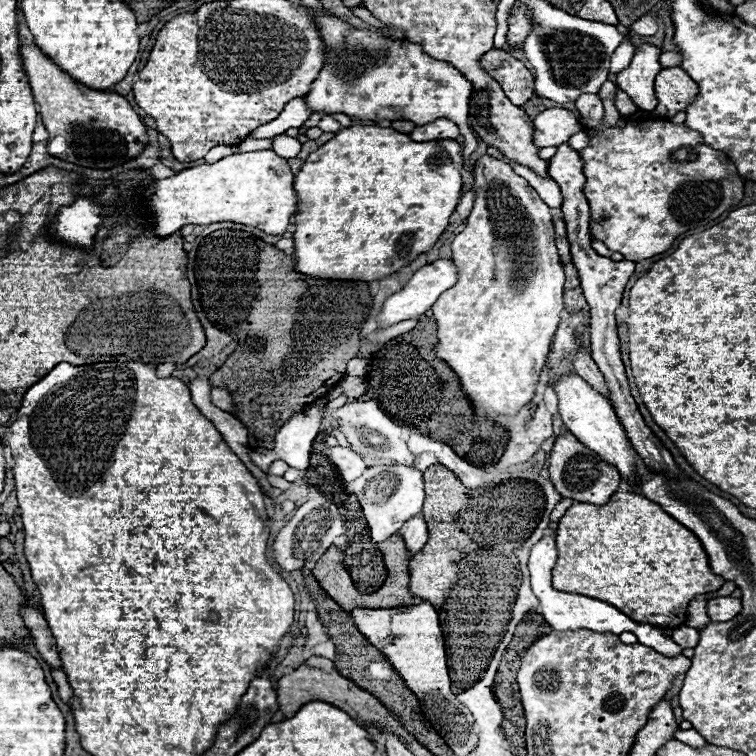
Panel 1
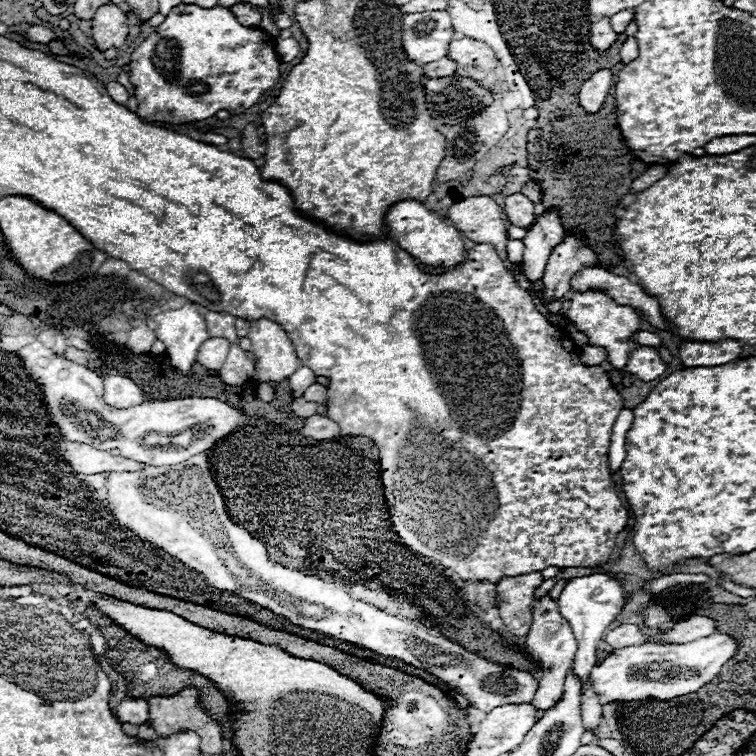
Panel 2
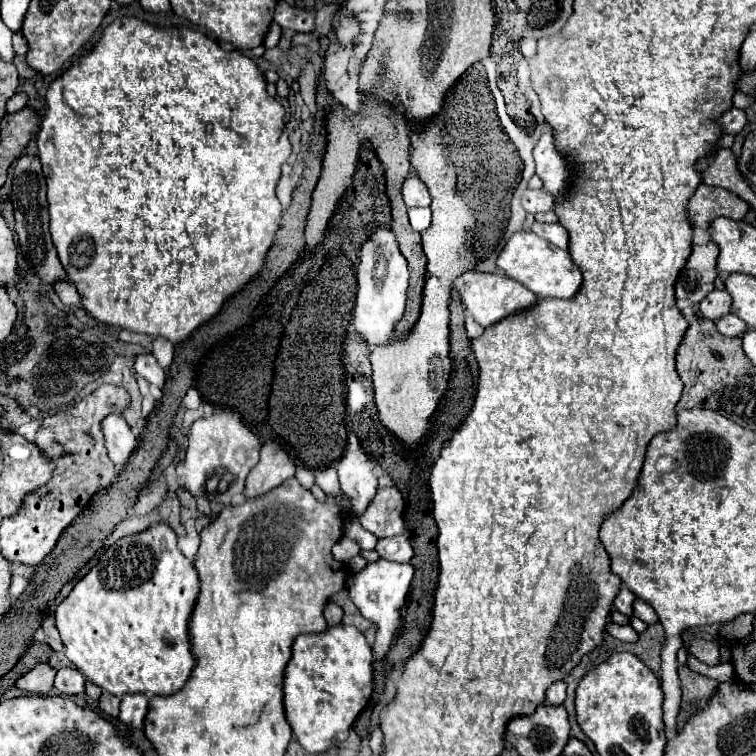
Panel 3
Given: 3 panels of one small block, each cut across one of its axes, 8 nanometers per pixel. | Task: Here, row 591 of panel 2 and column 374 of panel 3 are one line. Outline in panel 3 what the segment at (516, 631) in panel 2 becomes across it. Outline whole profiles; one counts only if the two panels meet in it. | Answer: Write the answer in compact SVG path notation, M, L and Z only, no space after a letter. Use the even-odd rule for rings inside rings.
M396 486L380 488L366 512L360 516L360 524L376 538L388 538L406 532L404 498L400 490Z

